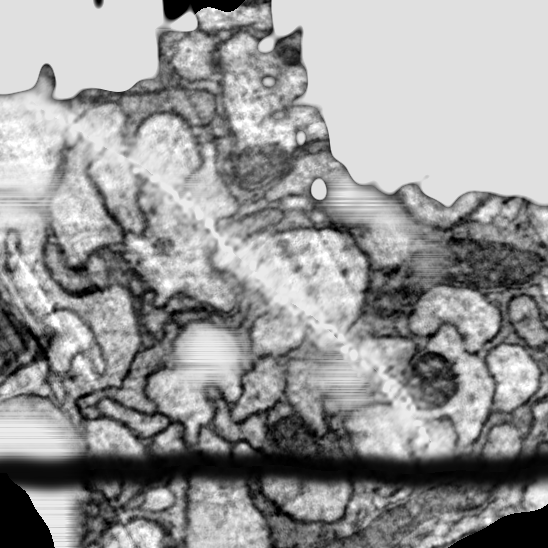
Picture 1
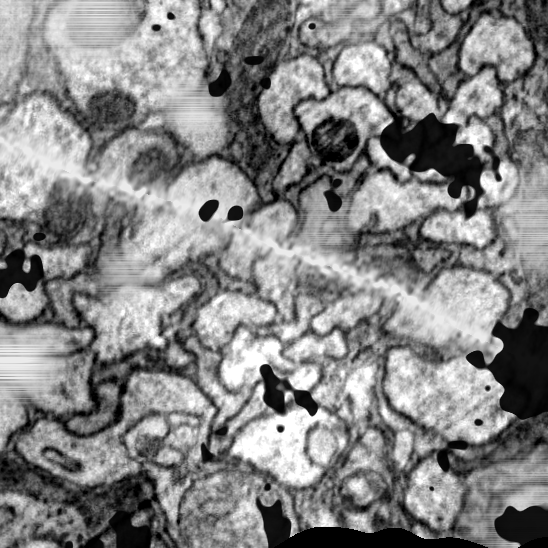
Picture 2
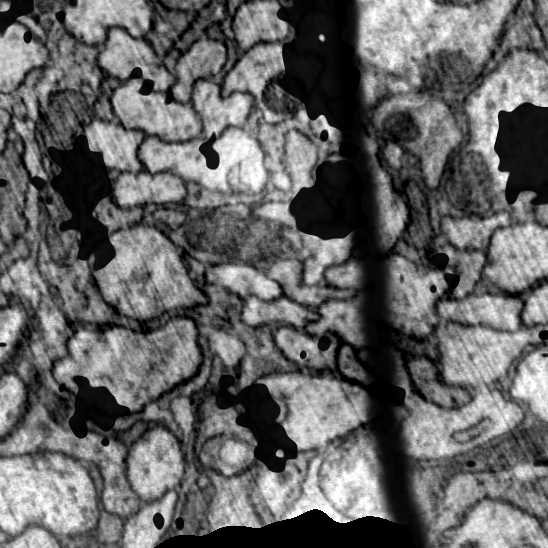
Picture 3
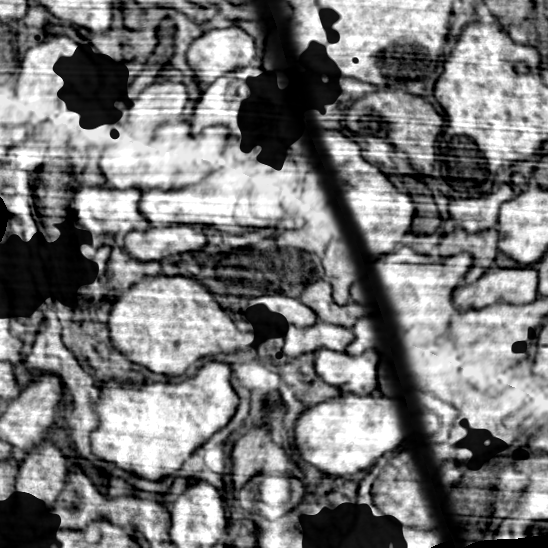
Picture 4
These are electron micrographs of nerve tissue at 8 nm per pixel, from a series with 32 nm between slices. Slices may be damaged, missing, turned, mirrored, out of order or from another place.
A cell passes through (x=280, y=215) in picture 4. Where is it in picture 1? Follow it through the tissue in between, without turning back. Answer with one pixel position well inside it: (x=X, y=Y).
(x=379, y=438)

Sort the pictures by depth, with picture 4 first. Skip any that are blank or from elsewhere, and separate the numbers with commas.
4, 3, 2, 1

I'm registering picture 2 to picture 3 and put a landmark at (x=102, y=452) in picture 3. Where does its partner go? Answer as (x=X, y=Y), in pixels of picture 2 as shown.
(x=487, y=483)

